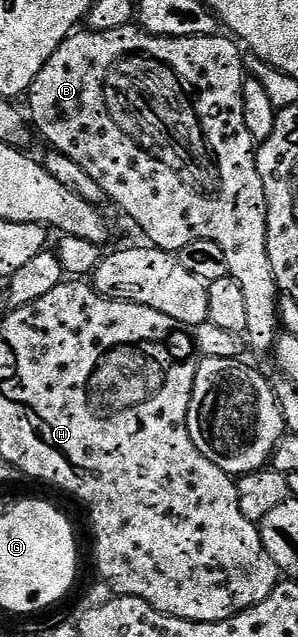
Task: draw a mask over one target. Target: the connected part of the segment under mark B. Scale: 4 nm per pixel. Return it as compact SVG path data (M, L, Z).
M137 25L112 29L111 31L79 30L52 53L48 65L40 69L36 81L30 87L29 118L42 135L51 143L57 154L68 157L100 185L107 200L115 203L122 211L127 211L138 222L138 227L147 235L149 242L162 251L177 253L184 245L192 245L192 241L216 241L228 253L230 258L230 278L242 286L244 297L248 301L248 325L244 332L249 346L258 351L273 352L280 334L280 292L278 282L272 273L272 261L268 261L266 252L266 198L264 197L264 181L260 181L256 144L252 133L248 133L248 125L244 125L244 84L243 48L233 38L225 34L197 35L196 37L156 37L143 31Z

